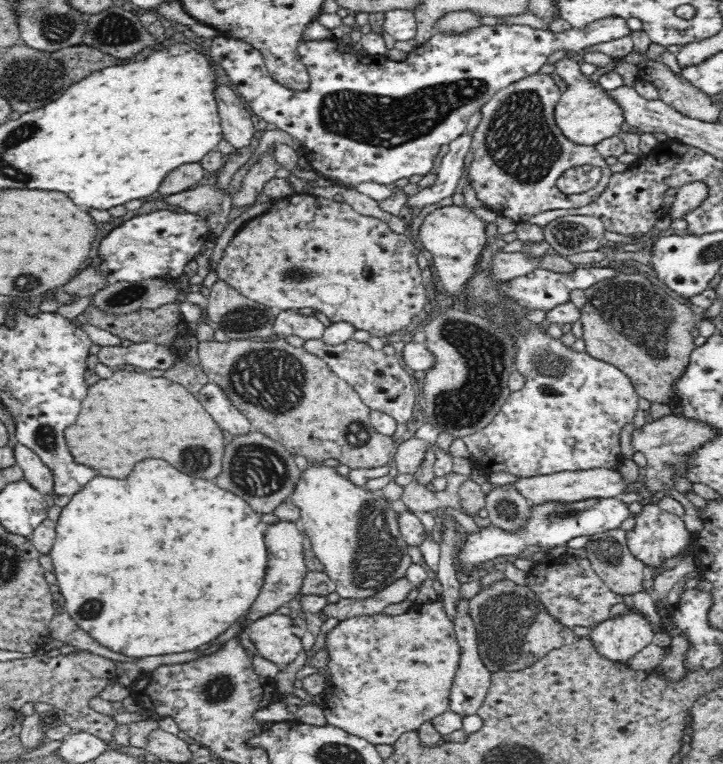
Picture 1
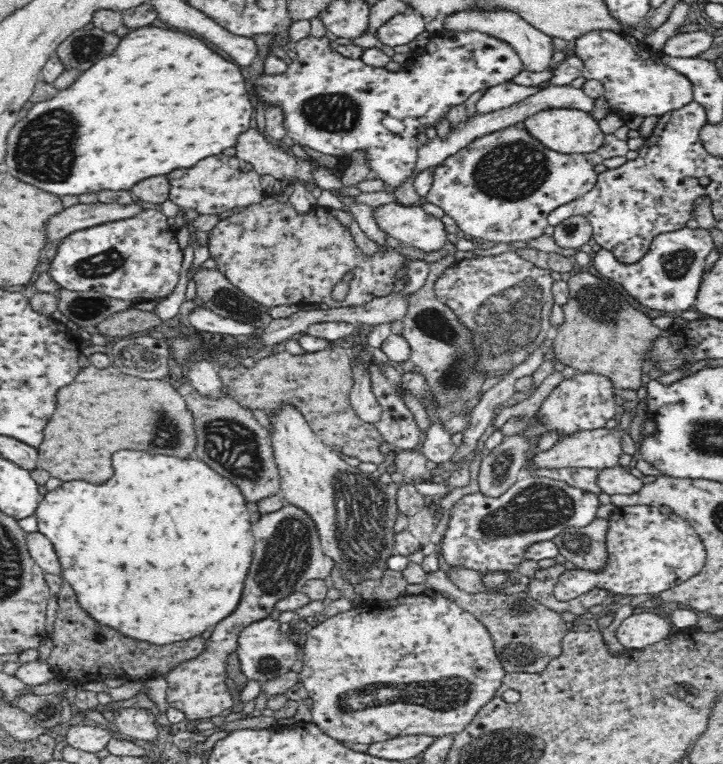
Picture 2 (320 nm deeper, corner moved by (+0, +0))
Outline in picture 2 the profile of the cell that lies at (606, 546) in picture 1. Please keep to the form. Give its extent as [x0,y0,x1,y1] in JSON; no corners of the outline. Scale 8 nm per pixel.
[553,518,608,572]

